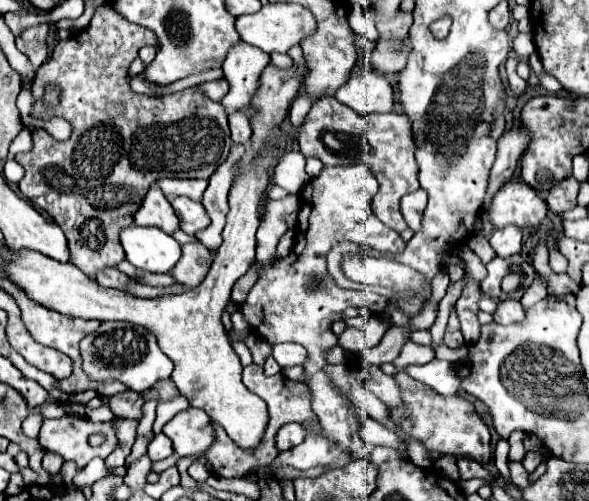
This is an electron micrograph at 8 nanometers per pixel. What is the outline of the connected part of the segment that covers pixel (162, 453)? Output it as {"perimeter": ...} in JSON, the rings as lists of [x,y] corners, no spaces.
{"perimeter":[[[163,433],[155,435],[155,437],[153,437],[153,441],[151,441],[151,443],[149,443],[149,447],[147,447],[147,455],[151,457],[151,461],[165,459],[165,457],[169,457],[171,453],[173,453],[171,441],[169,441],[169,437],[165,437]]]}

